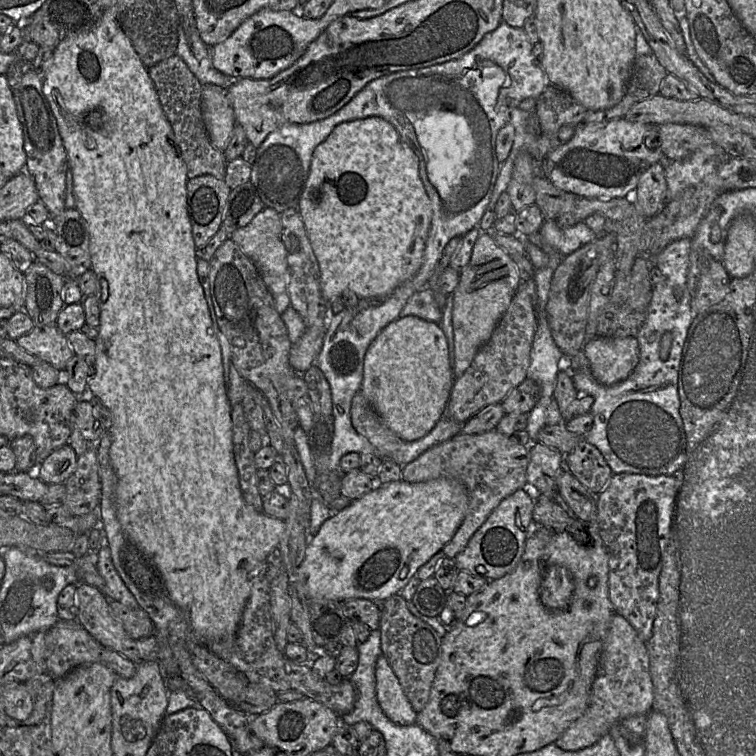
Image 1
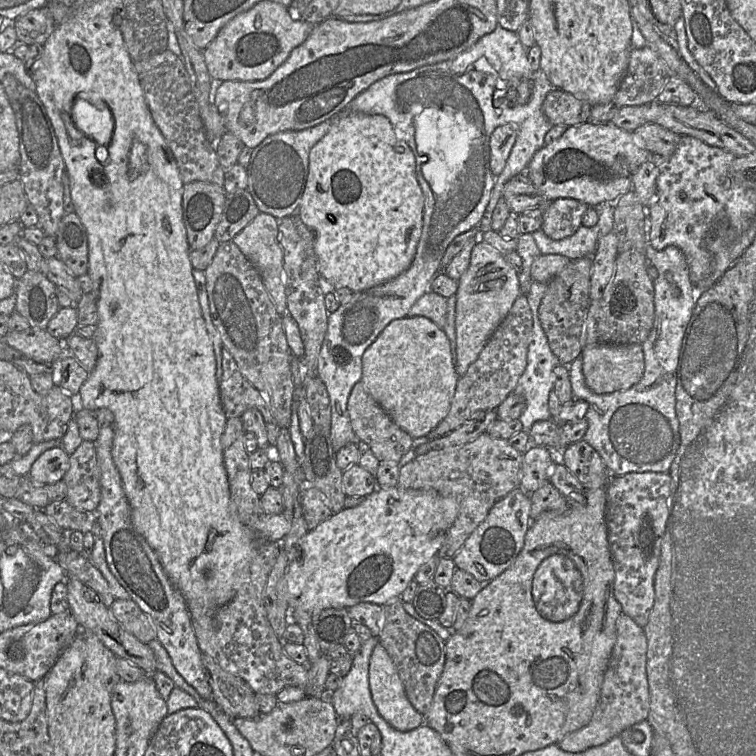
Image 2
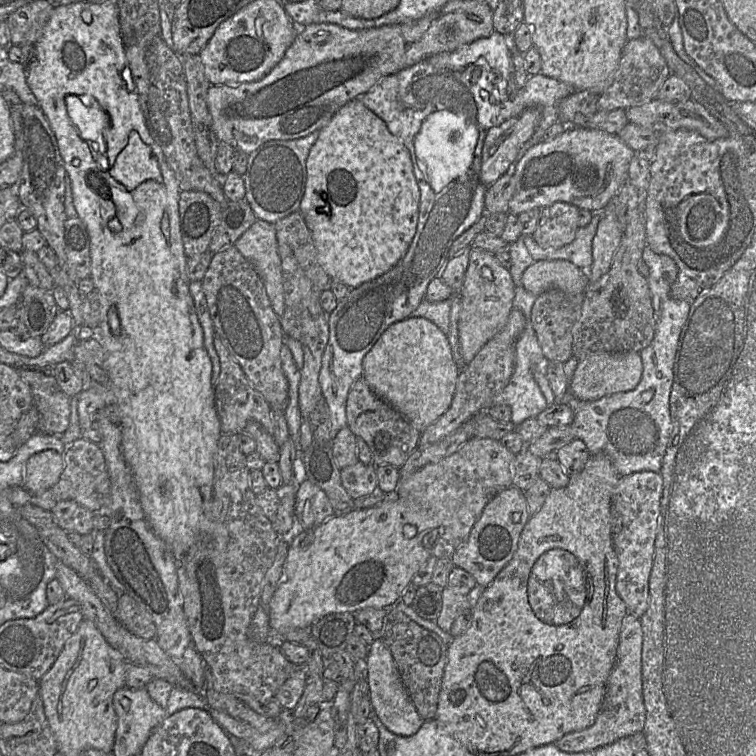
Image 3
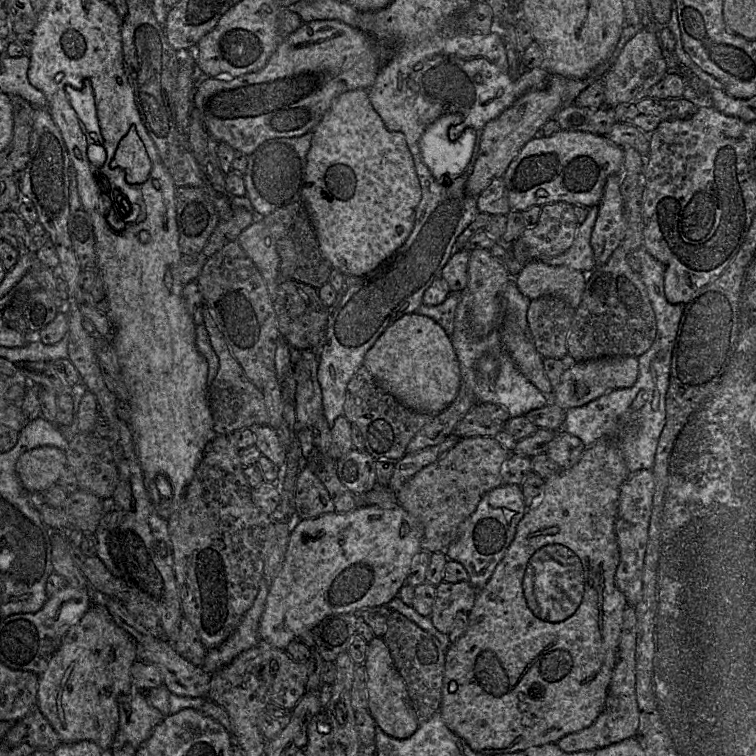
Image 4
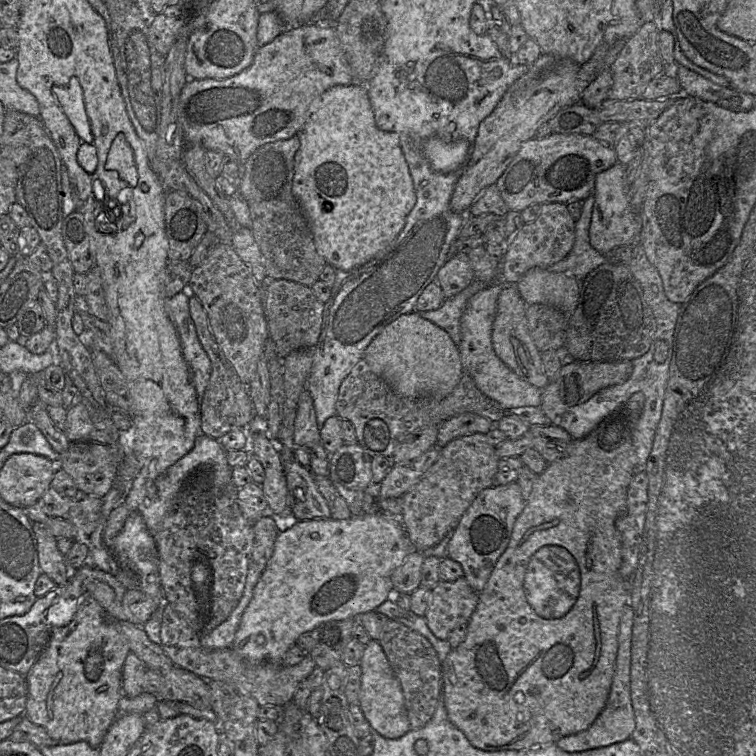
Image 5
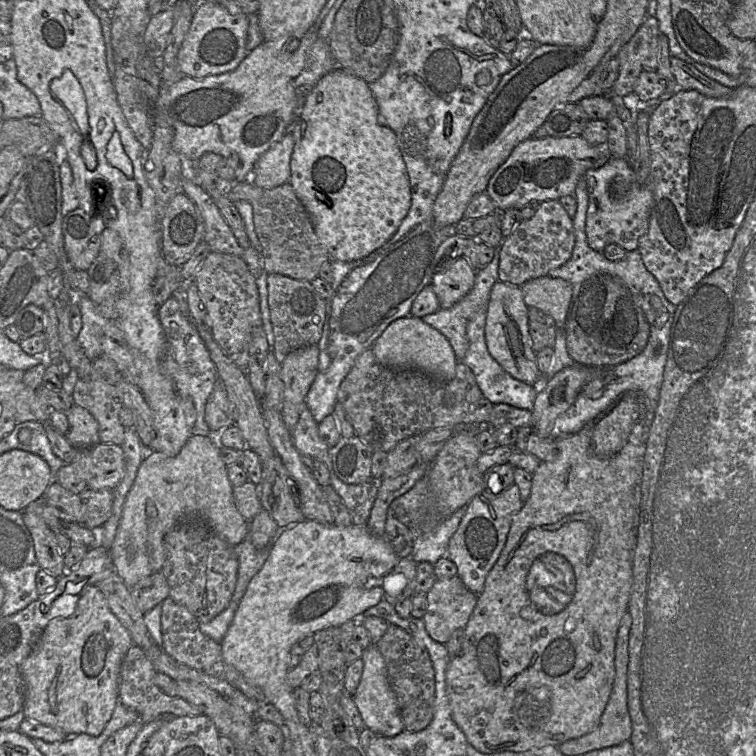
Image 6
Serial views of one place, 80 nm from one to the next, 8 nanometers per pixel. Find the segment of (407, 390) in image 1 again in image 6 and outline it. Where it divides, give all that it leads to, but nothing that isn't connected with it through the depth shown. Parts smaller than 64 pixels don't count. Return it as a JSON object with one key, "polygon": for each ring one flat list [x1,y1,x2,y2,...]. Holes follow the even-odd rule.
{"polygon":[[408,315,393,321,371,347,376,360,394,370,416,369,441,382,451,381,459,362,448,339,421,318]]}

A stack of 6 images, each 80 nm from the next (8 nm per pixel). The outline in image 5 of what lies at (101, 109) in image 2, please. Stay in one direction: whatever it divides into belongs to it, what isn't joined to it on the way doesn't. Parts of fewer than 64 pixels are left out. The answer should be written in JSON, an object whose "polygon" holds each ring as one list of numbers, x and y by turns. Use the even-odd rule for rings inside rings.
{"polygon":[[71,77,66,86,54,85,53,92,59,98,62,106,81,132,84,142,93,142,90,119,86,112,83,89,77,77]]}

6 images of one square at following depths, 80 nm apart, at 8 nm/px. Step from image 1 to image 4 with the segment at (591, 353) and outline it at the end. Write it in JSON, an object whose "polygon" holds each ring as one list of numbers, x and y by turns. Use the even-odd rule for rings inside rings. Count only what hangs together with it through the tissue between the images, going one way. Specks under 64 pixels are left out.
{"polygon":[[634,356,603,357,586,362,576,363,565,369,561,381,553,389,550,402,564,410,581,407,612,390,630,388,638,379,639,362]]}

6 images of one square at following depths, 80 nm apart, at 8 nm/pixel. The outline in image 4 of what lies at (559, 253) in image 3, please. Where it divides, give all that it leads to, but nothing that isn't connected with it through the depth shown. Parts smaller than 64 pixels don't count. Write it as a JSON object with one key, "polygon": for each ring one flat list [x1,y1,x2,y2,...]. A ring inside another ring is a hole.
{"polygon":[[599,205,590,207,586,219,577,228,572,245,564,253,555,257,537,257,535,260,551,266,567,266,585,274,591,273,597,267,590,239,598,212]]}

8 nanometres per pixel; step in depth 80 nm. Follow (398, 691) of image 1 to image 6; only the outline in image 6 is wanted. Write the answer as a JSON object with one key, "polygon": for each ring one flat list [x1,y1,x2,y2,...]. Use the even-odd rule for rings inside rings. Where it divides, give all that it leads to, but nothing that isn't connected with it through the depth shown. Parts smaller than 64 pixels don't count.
{"polygon":[[372,643,363,649,361,659,363,661,362,675,352,697,359,710,364,726,376,736,396,736,404,730,404,726,399,714,395,693,388,680,384,658,377,646]]}

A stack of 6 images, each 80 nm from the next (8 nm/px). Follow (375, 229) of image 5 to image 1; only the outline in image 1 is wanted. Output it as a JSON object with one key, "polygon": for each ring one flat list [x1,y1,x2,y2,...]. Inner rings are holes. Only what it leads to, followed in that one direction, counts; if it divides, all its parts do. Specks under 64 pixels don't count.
{"polygon":[[368,117,337,125,331,134,314,150,309,175,298,204,310,244,320,267,321,293,327,304,350,290,360,299,385,297,410,280,420,269,431,223,431,203,419,176,419,162,415,153,400,139,395,127,380,117]]}

